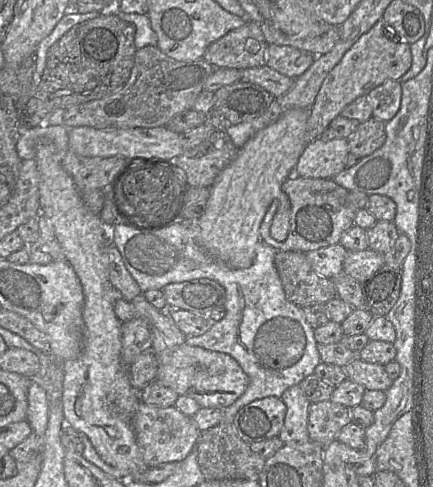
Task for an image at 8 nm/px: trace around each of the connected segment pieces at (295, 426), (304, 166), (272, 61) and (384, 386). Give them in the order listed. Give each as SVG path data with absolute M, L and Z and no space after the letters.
M299 384L288 388L281 396L286 405L286 414L279 437L284 444L289 442L305 443L310 440L307 425L311 402Z
M318 138L309 143L300 156L293 176L332 179L346 169L348 139Z
M269 44L266 51L266 66L291 79L296 79L308 70L315 57L309 52L290 46Z
M359 357L354 358L342 368L349 380L363 385L367 390L386 391L393 383L384 365L366 362Z

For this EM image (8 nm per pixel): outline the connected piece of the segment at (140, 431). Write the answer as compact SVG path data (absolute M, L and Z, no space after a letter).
M140 396L131 422L137 445L147 468L184 460L195 448L201 433L193 418L184 415L174 406L165 408L149 406L140 399Z

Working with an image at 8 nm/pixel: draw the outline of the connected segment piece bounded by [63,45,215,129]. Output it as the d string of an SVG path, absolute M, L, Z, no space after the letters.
M156 45L136 50L134 65L127 82L101 99L74 105L63 113L63 125L69 128L88 126L97 129L154 128L166 126L177 114L193 109L215 68L203 58L178 61L164 54Z

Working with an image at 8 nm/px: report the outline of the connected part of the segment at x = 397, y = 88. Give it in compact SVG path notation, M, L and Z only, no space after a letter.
M387 80L367 95L372 106L372 116L383 122L390 121L399 111L402 87L399 81Z

